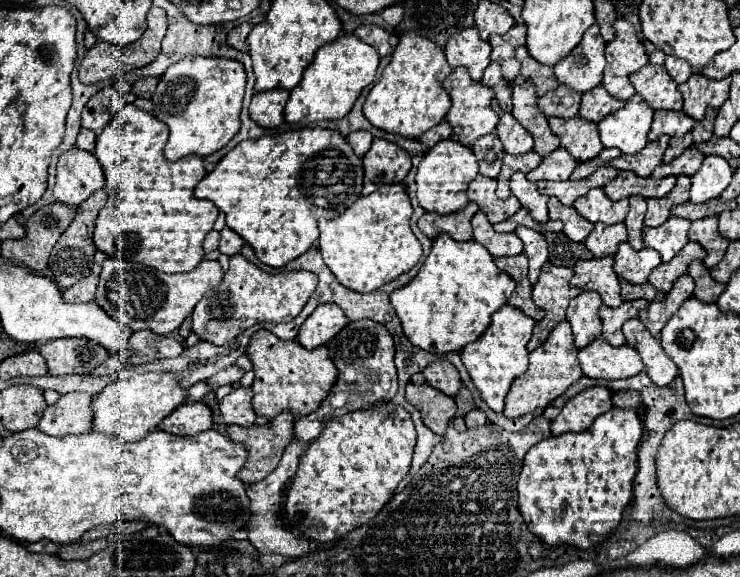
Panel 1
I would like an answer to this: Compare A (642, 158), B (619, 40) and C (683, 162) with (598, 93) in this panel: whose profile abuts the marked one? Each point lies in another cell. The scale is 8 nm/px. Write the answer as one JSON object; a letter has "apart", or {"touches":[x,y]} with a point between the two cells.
{"A":"apart","B":{"touches":[611,94]},"C":"apart"}

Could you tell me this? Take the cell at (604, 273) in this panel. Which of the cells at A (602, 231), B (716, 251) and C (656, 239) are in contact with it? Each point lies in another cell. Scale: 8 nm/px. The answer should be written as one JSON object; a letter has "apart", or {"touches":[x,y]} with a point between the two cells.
{"A":{"touches":[603,256]},"B":"apart","C":"apart"}

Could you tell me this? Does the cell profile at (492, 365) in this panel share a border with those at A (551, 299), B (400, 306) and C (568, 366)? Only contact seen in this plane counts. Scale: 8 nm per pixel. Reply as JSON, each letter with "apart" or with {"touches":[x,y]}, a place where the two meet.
{"A":{"touches":[530,337]},"B":{"touches":[485,328]},"C":{"touches":[513,381]}}

